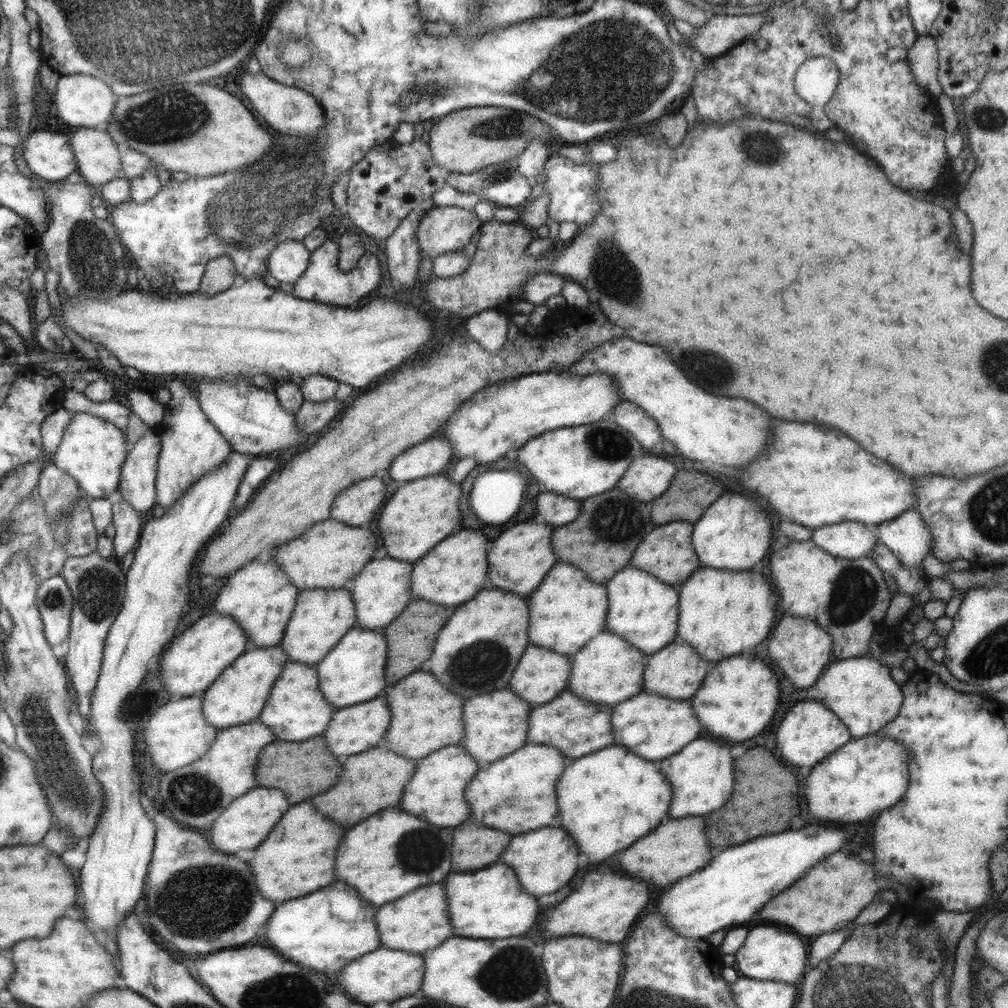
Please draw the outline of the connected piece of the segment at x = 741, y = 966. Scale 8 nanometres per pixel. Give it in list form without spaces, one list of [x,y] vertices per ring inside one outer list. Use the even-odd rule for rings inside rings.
[[[756,926],[748,932],[742,948],[735,953],[737,973],[748,979],[768,980],[794,985],[809,969],[808,942],[804,944],[798,934],[784,932],[776,926]]]

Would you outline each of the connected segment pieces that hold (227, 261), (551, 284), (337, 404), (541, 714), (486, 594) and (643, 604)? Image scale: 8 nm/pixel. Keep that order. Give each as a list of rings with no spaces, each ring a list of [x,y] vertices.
[[[219,256],[205,266],[198,292],[212,296],[214,293],[226,291],[239,282],[236,265],[230,256]]]
[[[536,271],[531,280],[522,288],[522,300],[544,305],[550,296],[560,294],[565,286],[565,277],[549,271]]]
[[[332,397],[330,400],[322,402],[304,401],[302,406],[297,410],[296,425],[302,429],[304,434],[318,432],[326,426],[332,418],[336,418],[344,410],[343,400]]]
[[[566,688],[554,700],[534,707],[530,712],[528,727],[528,743],[554,746],[570,758],[580,758],[592,754],[594,750],[606,748],[614,744],[612,730],[612,711],[614,706],[596,704],[584,698],[578,698],[572,690]]]
[[[483,588],[472,600],[462,603],[440,629],[434,650],[424,669],[434,674],[450,692],[472,698],[488,688],[506,688],[529,645],[528,598],[502,588]]]
[[[626,566],[605,582],[608,592],[608,617],[606,629],[618,634],[642,650],[647,656],[662,650],[678,636],[678,590],[679,587],[666,584],[638,567]]]

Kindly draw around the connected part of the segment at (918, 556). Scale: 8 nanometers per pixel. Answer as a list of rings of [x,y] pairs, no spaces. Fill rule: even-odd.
[[[914,508],[902,512],[891,520],[880,523],[874,529],[878,534],[878,541],[884,544],[908,568],[920,568],[922,560],[931,552],[934,538],[932,538],[920,512]]]

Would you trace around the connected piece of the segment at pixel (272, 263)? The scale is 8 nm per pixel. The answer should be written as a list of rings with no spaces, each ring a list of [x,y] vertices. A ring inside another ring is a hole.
[[[286,240],[274,247],[267,260],[267,274],[280,283],[296,283],[308,268],[311,252],[302,241]]]

